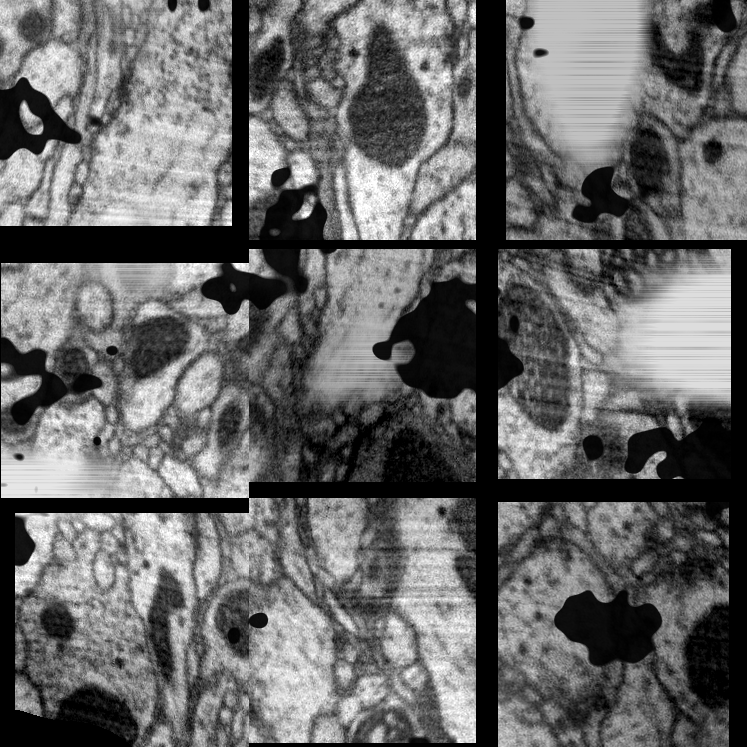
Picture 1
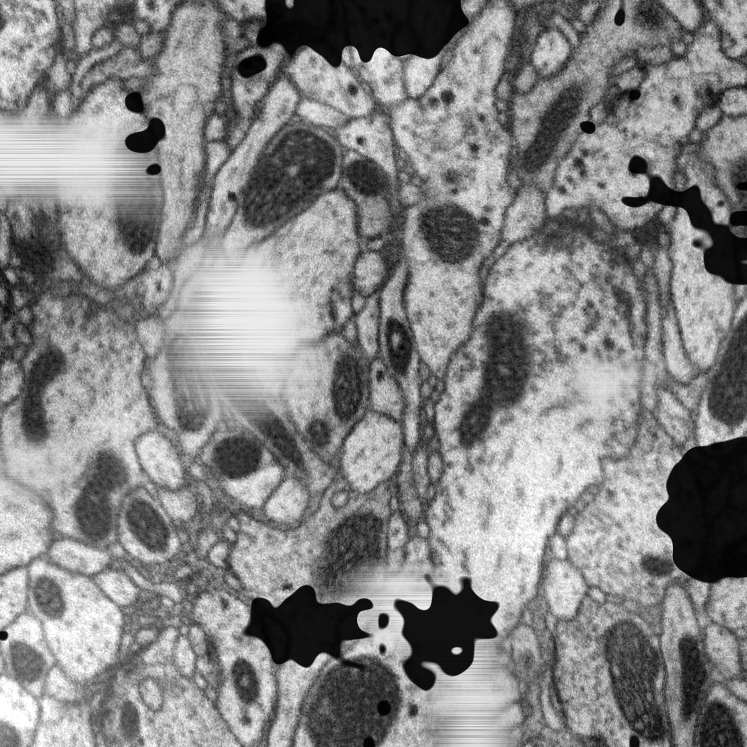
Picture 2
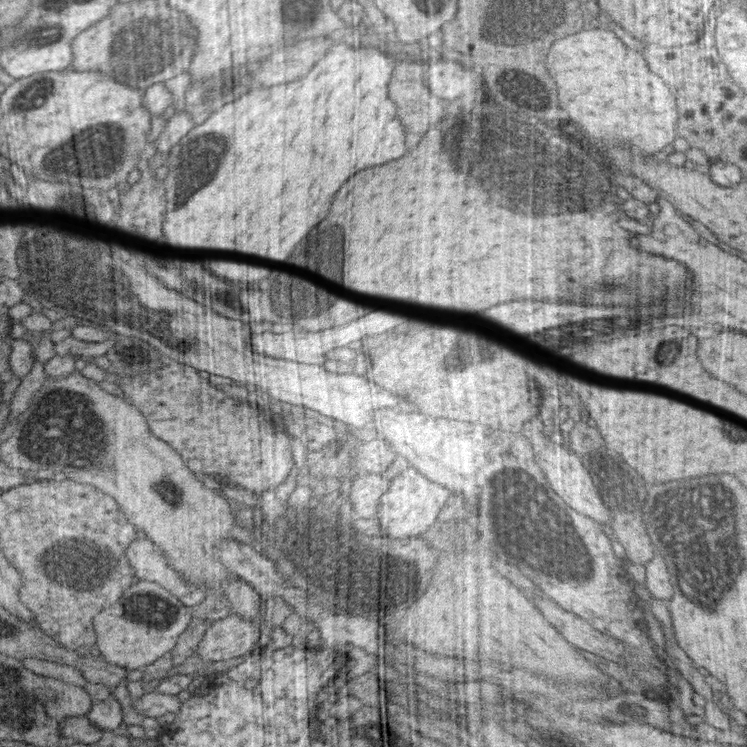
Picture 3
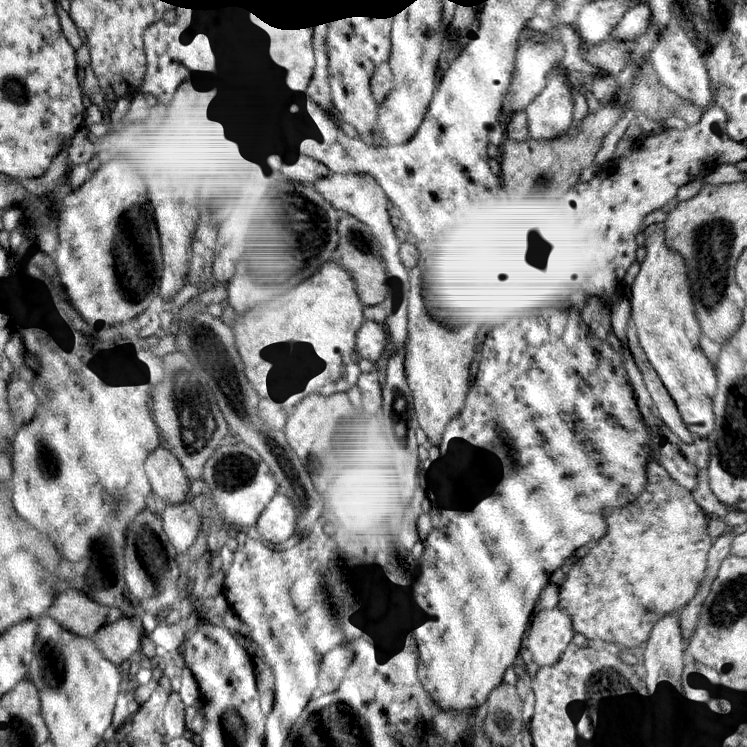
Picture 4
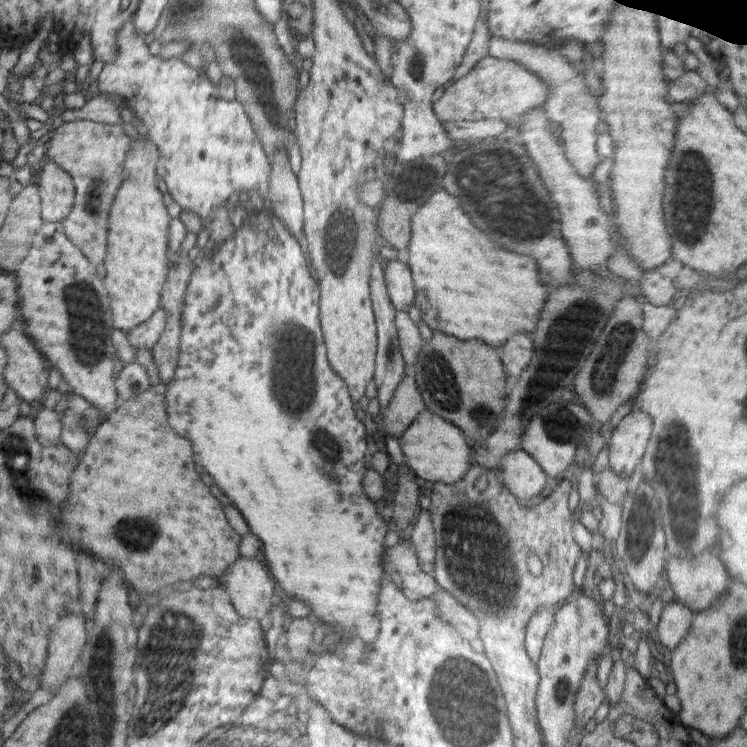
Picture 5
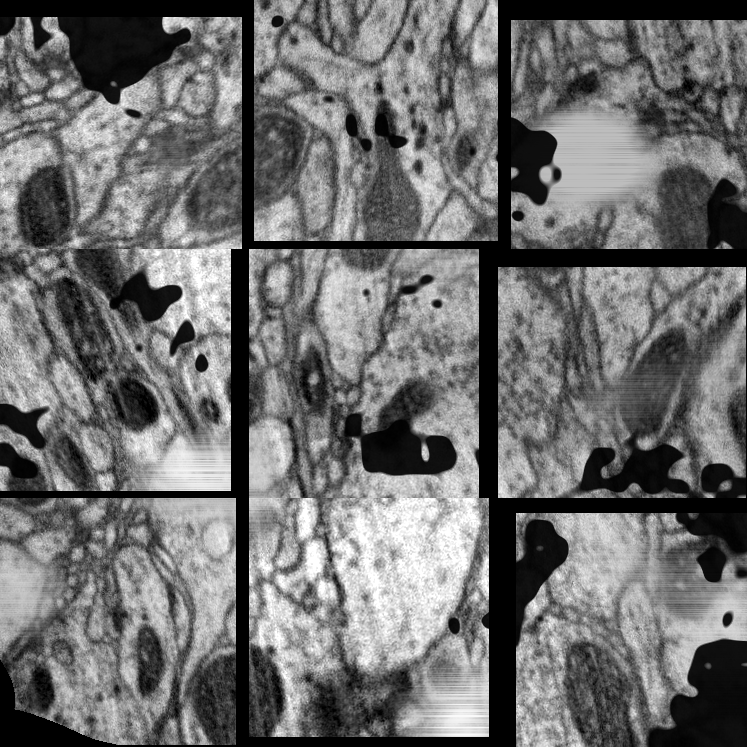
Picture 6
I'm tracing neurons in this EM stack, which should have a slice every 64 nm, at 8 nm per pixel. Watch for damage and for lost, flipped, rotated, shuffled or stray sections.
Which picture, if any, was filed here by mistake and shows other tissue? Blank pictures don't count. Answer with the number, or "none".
3

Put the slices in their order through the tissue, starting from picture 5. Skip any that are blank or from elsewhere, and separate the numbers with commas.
5, 2, 4, 6, 1

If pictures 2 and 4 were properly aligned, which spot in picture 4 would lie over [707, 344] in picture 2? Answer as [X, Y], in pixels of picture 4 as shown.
[704, 407]

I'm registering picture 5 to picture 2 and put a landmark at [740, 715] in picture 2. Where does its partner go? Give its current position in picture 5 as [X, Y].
[49, 717]

